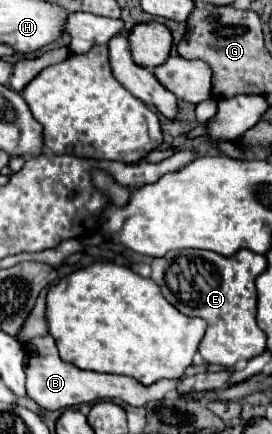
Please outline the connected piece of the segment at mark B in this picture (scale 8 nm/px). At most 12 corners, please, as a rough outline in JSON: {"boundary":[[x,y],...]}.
{"boundary":[[52,335],[24,345],[26,391],[42,409],[172,395],[178,381],[138,385],[58,357]]}

